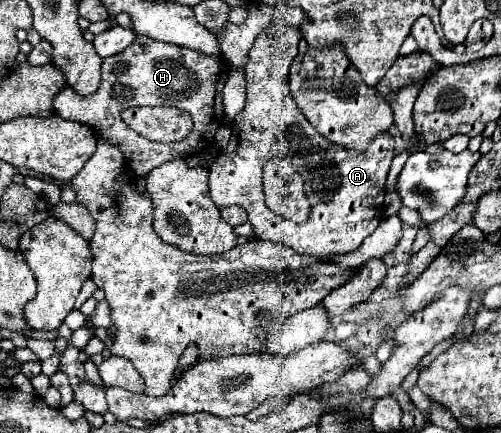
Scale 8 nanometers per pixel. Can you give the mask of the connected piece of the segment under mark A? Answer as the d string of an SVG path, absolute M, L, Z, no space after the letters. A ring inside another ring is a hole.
M272 24L268 26L268 30L264 30L264 34L260 34L260 38L256 38L254 46L248 52L248 62L246 62L246 106L244 110L234 118L232 124L232 136L226 148L220 150L220 154L216 156L214 164L208 168L210 172L210 196L214 200L214 204L224 210L224 206L240 206L248 212L248 222L254 228L254 234L260 240L270 240L270 242L278 242L278 244L286 244L290 248L294 248L298 254L302 256L318 256L318 258L328 258L334 254L348 254L354 252L364 238L368 238L380 224L380 220L384 218L384 182L388 176L388 168L390 162L394 158L394 138L388 132L380 132L368 146L368 150L364 152L356 152L350 148L336 146L330 144L324 136L320 136L310 122L306 120L306 116L300 112L300 108L296 106L290 88L288 88L288 74L290 74L290 66L294 56L298 54L298 42L300 42L300 30L290 28L290 26L278 26ZM286 148L296 148L294 156L290 156L288 160L292 164L300 164L300 176L304 180L304 192L306 198L310 202L310 216L304 224L294 224L292 220L274 214L272 210L268 210L266 202L264 202L264 192L262 192L262 168L270 158L276 158L278 154L284 156ZM302 152L302 162L296 160L296 156Z

